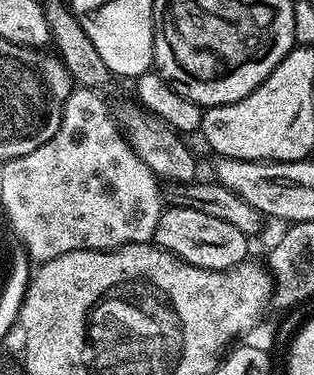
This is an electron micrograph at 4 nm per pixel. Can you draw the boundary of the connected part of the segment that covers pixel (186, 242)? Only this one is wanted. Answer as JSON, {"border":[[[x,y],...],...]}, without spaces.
{"border":[[[187,206],[188,208],[165,207],[158,218],[154,243],[157,248],[164,248],[174,254],[185,264],[193,264],[206,270],[224,272],[245,263],[249,259],[248,239],[235,226],[230,226],[222,218],[214,218],[204,212],[203,207]]]}

